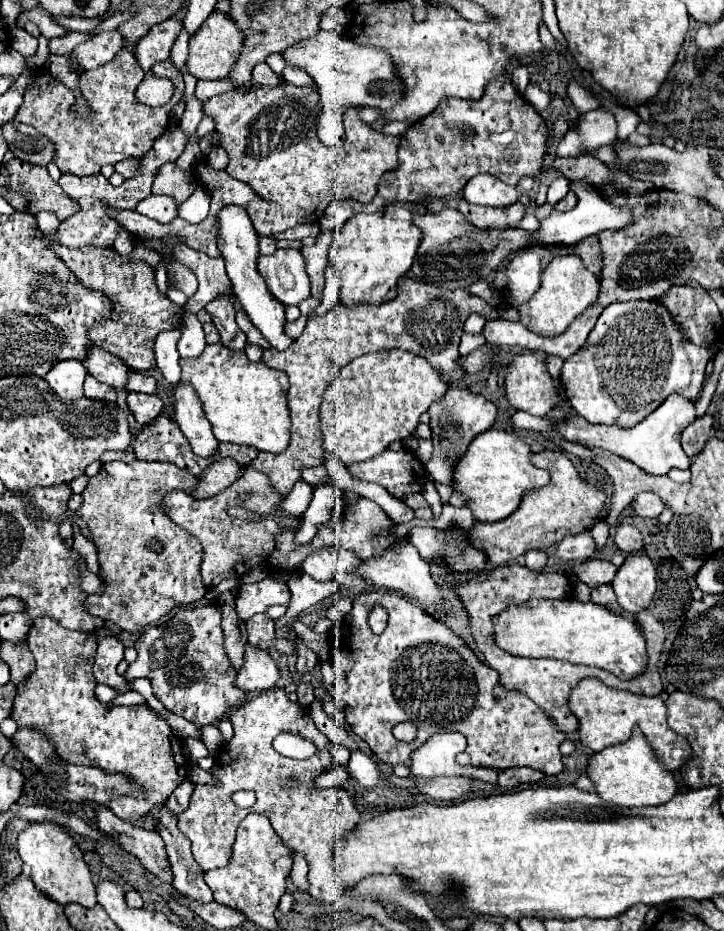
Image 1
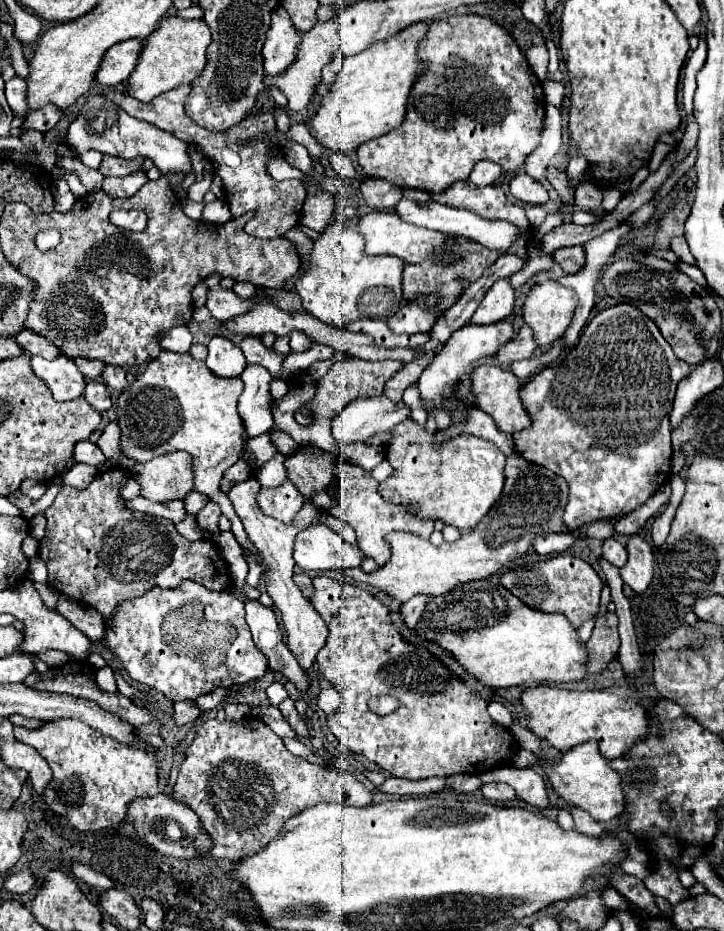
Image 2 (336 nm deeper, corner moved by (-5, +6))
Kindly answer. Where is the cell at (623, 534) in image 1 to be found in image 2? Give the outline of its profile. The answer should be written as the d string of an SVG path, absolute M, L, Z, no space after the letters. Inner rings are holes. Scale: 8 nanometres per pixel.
M607 538L603 542L603 554L601 554L603 560L607 560L609 564L621 568L625 562L627 562L627 550L621 542L617 542L615 538Z

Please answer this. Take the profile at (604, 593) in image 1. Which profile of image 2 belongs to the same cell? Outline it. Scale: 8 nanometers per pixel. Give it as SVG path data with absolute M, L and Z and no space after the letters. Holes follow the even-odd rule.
M607 612L597 618L593 634L585 646L589 674L601 674L609 662L617 658L619 652L619 634L617 634L617 614Z

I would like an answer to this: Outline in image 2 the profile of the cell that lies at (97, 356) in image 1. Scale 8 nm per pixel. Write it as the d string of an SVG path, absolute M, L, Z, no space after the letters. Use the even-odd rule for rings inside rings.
M29 330L19 332L19 346L23 346L23 350L31 356L43 356L43 358L49 358L49 360L63 354L57 346L53 346L45 338L39 338L35 332L29 332Z

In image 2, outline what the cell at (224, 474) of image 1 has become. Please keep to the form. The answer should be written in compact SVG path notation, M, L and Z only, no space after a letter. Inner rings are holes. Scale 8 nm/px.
M169 452L149 462L137 464L131 468L131 478L139 482L141 496L153 502L169 502L169 500L183 500L193 490L193 466L191 456L187 452Z

